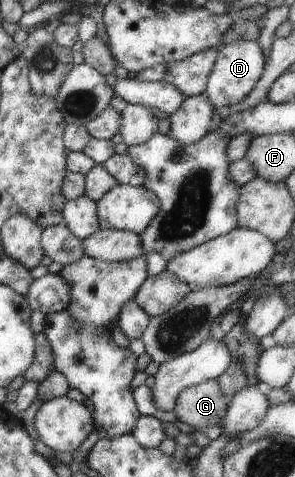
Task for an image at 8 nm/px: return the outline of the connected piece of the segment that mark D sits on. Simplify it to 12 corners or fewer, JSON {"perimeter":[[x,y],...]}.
{"perimeter":[[257,40],[218,48],[204,93],[216,109],[253,92],[265,57]]}

